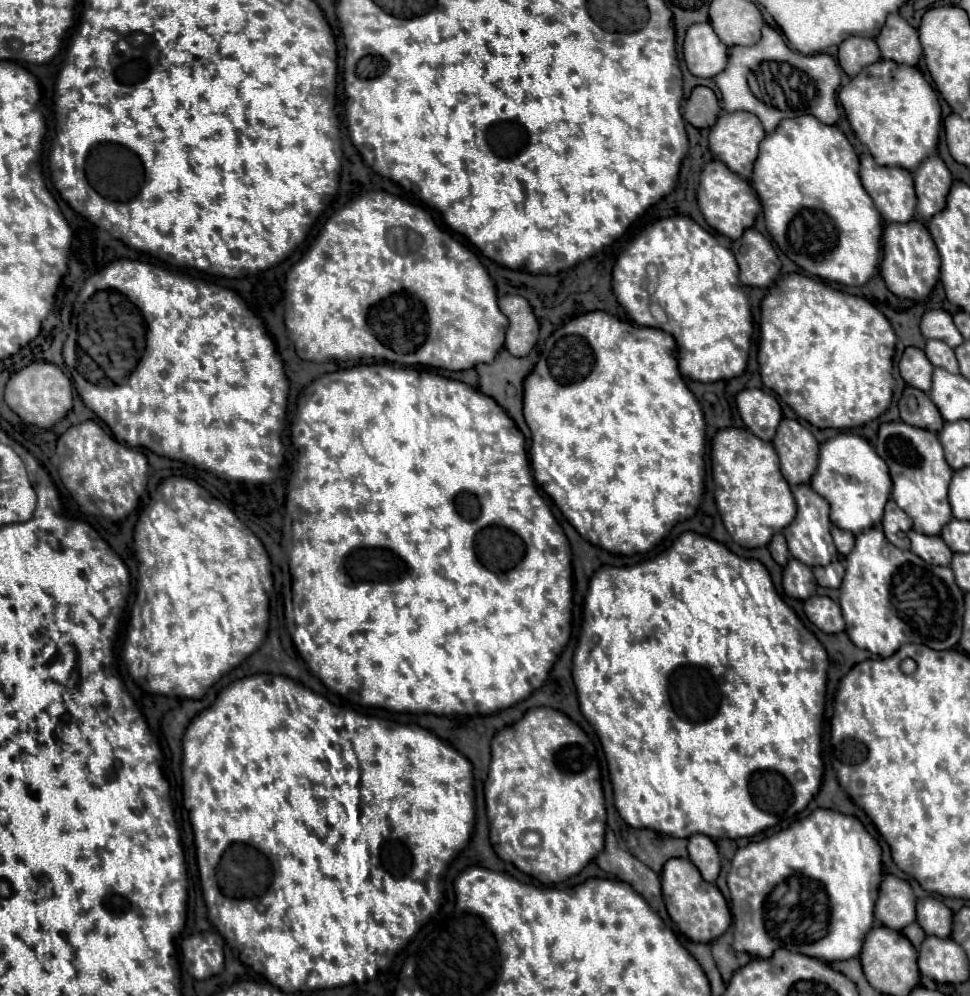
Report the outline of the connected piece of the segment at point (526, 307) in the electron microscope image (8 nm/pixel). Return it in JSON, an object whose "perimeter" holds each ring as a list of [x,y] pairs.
{"perimeter":[[[508,294],[498,298],[498,306],[508,318],[506,350],[512,356],[526,356],[538,340],[538,320],[532,314],[528,300]]]}

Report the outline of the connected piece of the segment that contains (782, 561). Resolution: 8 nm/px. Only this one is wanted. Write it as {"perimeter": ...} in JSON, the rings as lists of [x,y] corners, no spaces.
{"perimeter":[[[778,532],[774,538],[772,538],[772,542],[770,542],[770,554],[772,554],[772,558],[780,564],[780,566],[786,566],[786,562],[788,562],[788,544],[786,544],[786,538]]]}

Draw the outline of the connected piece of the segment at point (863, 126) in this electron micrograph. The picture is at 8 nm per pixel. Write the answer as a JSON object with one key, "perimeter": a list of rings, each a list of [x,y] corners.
{"perimeter":[[[880,60],[866,66],[858,76],[842,86],[838,100],[846,110],[852,130],[880,166],[914,170],[922,160],[934,154],[942,110],[938,94],[918,68],[892,60]]]}

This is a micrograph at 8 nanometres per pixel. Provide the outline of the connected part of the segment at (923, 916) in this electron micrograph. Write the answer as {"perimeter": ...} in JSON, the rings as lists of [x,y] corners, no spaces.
{"perimeter":[[[928,896],[918,900],[918,924],[926,934],[934,934],[938,938],[948,938],[952,928],[952,910],[944,906],[940,900]]]}

